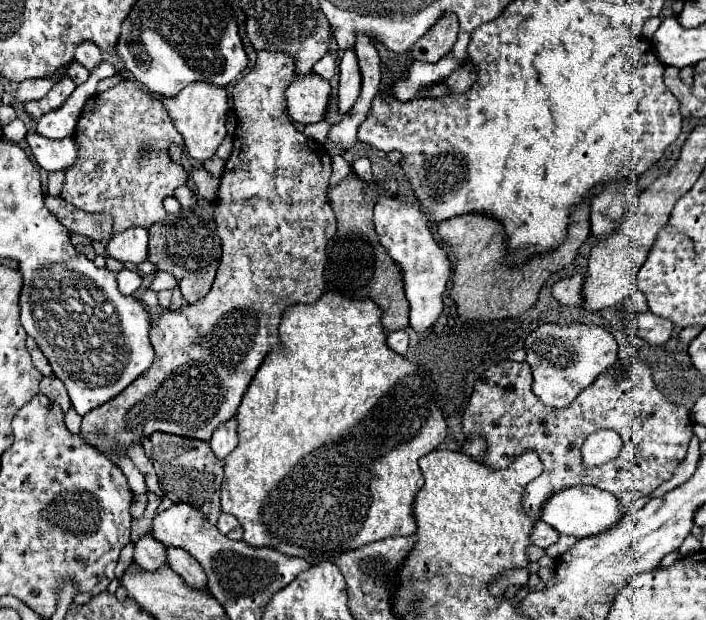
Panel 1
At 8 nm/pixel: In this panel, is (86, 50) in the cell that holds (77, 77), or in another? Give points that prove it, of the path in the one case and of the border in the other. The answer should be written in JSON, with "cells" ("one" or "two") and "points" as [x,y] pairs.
{"cells":"two","points":[[75,60],[78,61],[78,63],[84,65],[84,67],[86,67],[86,69],[88,69],[88,71],[90,72]]}

